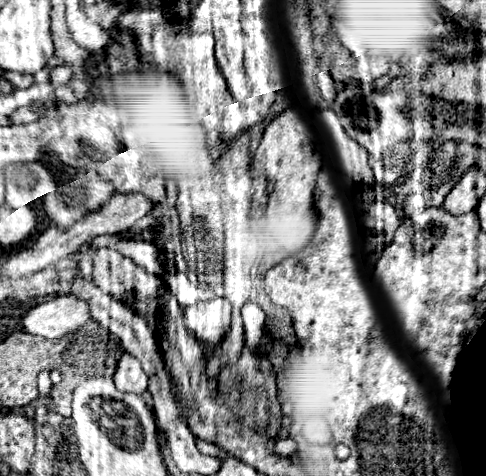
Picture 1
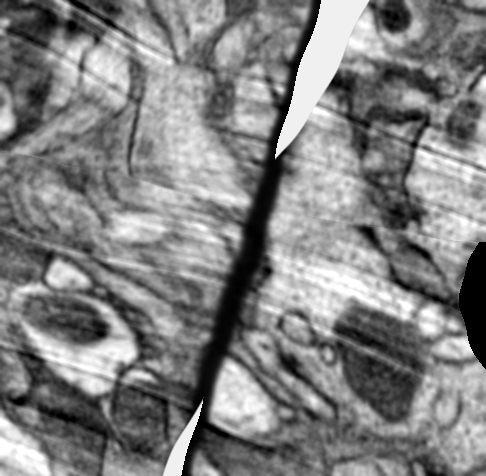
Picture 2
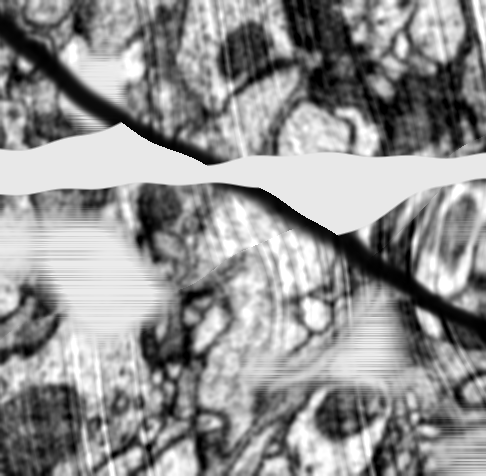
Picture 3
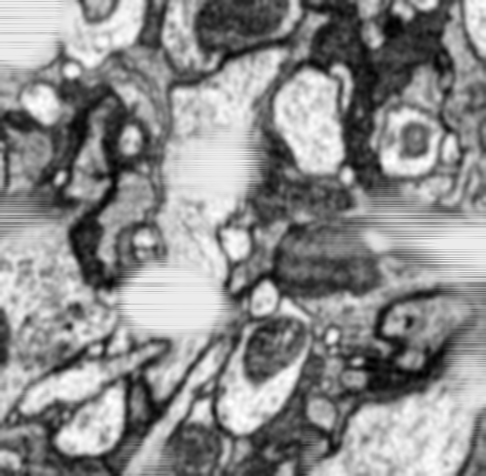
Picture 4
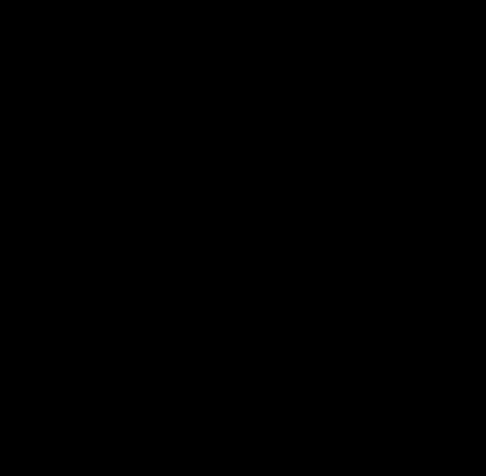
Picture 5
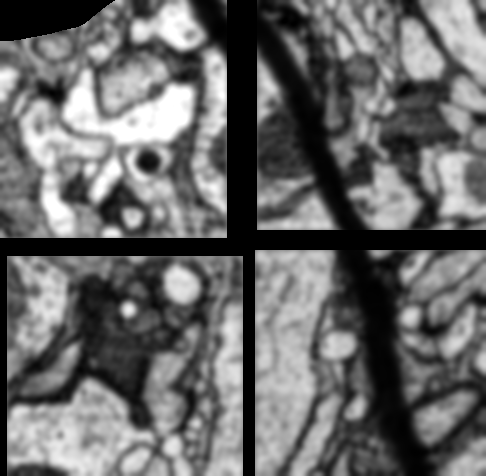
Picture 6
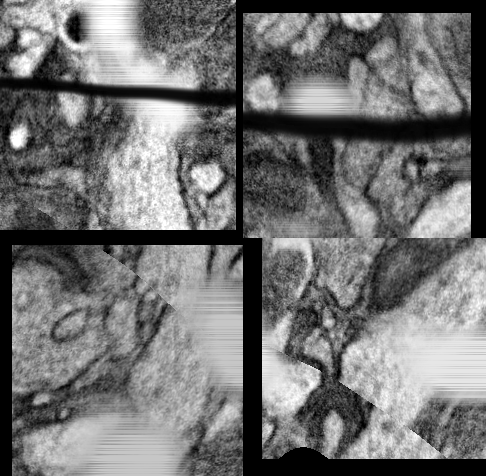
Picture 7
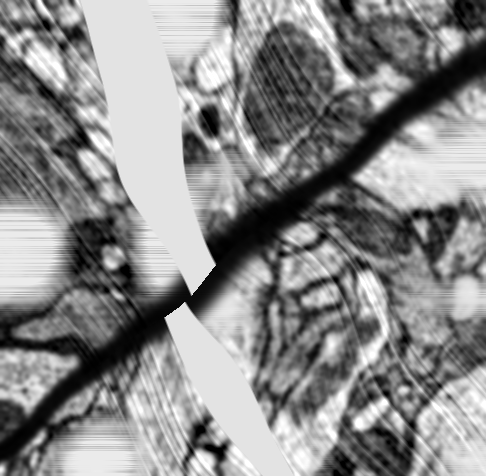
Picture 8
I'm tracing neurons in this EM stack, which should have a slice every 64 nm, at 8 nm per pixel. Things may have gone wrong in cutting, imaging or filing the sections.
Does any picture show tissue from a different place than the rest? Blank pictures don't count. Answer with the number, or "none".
none

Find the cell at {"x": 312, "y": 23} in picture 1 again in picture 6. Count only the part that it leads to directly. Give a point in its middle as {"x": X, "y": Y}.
{"x": 130, "y": 77}

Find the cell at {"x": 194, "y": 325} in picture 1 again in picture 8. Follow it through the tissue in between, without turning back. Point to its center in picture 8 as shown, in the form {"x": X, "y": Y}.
{"x": 297, "y": 235}

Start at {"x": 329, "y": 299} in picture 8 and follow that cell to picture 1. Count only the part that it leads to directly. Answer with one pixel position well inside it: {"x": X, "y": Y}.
{"x": 128, "y": 378}

